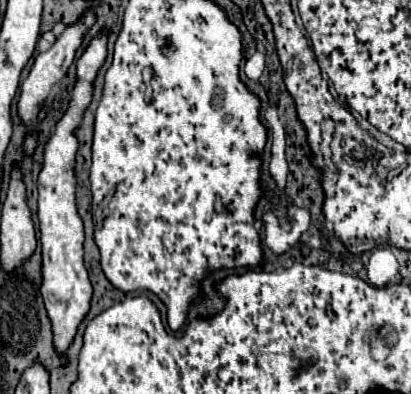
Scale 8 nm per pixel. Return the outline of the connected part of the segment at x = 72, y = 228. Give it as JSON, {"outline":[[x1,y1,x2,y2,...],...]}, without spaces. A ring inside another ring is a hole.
{"outline":[[103,29,97,33,91,43,85,47,81,57,77,59,77,81,69,97,67,111,55,125,55,133,45,145,43,155,43,169,39,173,37,189,39,189,39,231,41,231,41,245,43,245,43,285,41,295,45,301,45,309,49,319,53,321,53,335,55,335,55,349,63,353,77,333,77,325,89,311,91,301,91,283,87,269,83,265,83,223,75,207,75,153,79,141,75,131,81,125,83,113,91,103,93,97,93,83,95,77,105,63,107,57,107,31]]}

